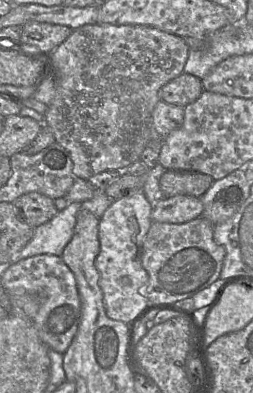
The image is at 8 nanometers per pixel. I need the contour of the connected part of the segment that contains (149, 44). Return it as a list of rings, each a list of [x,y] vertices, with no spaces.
[[[94,23],[73,29],[71,34],[51,53],[48,57],[49,68],[46,74],[48,78],[55,80],[55,95],[47,105],[47,111],[44,114],[45,122],[50,127],[55,137],[55,142],[68,151],[73,163],[74,177],[88,180],[90,177],[108,170],[126,171],[128,166],[140,160],[143,150],[149,146],[150,118],[154,107],[160,100],[160,89],[183,72],[189,54],[189,46],[186,39],[152,26]]]

